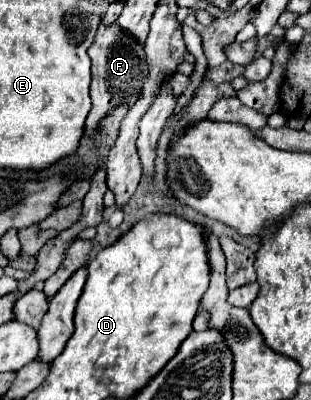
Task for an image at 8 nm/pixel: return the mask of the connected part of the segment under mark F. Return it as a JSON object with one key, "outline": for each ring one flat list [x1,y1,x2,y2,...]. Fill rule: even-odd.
{"outline":[[114,22,110,26,100,24,96,38,88,48,88,56,92,58,92,110,86,120,86,134,88,138,94,138,98,134,102,118,108,112,112,112,120,104,134,104,138,100,146,78,146,52,134,36,130,36]]}

